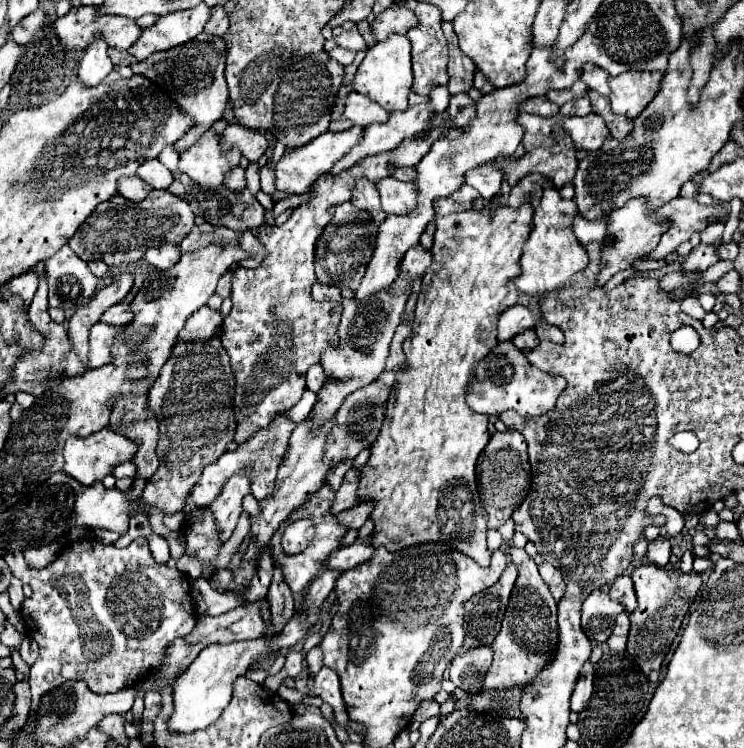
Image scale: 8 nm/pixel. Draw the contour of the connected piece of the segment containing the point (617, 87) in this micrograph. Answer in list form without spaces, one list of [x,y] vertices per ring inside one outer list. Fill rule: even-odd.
[[[623,72],[611,76],[611,110],[635,118],[653,100],[661,78],[663,72]]]

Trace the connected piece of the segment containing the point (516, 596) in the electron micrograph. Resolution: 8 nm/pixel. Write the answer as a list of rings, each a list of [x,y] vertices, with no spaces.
[[[511,548],[509,556],[511,562],[519,568],[519,578],[513,586],[511,600],[503,618],[503,626],[491,644],[495,658],[485,676],[481,692],[489,688],[503,688],[503,690],[525,688],[539,676],[539,672],[543,672],[545,666],[553,662],[559,646],[557,602],[553,600],[547,584],[541,580],[537,572],[537,564],[525,550],[519,548]]]

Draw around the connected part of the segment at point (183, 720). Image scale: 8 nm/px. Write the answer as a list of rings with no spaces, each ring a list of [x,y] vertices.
[[[325,570],[321,572],[309,586],[309,594],[305,600],[305,606],[309,606],[311,614],[307,618],[305,624],[301,624],[300,616],[296,613],[285,625],[281,634],[275,634],[271,638],[265,638],[265,642],[251,642],[251,640],[241,640],[241,642],[229,642],[229,644],[209,644],[201,650],[201,654],[197,656],[195,662],[191,662],[191,666],[179,676],[179,680],[173,686],[173,702],[175,702],[175,710],[169,718],[169,726],[173,732],[195,732],[195,730],[203,730],[207,728],[221,712],[223,708],[229,704],[231,700],[231,690],[233,690],[233,682],[237,676],[245,674],[245,670],[257,660],[257,656],[275,656],[279,650],[283,648],[293,648],[307,632],[309,626],[313,626],[317,622],[317,612],[321,608],[321,604],[325,602],[325,598],[329,596],[329,592],[335,588],[337,578],[341,576],[341,570]]]

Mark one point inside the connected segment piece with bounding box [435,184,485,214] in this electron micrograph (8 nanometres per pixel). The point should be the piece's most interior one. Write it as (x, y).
(466, 197)

